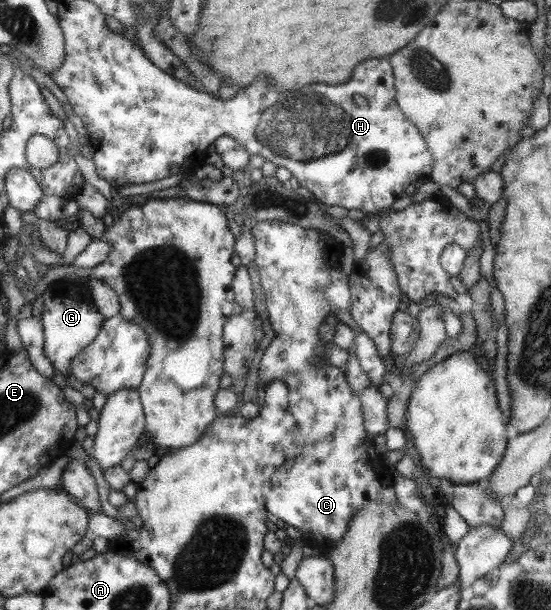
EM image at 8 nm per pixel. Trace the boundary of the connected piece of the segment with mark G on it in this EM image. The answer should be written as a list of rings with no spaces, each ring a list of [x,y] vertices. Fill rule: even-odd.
[[[79,279],[79,282],[69,280],[58,280],[47,286],[44,292],[43,302],[43,326],[45,326],[45,354],[49,358],[51,366],[63,375],[67,385],[73,390],[78,390],[86,400],[92,400],[96,390],[88,383],[81,384],[73,378],[69,372],[73,358],[89,346],[93,339],[99,334],[104,324],[104,316],[97,312],[96,305],[93,304],[92,298],[88,294],[87,281]]]

